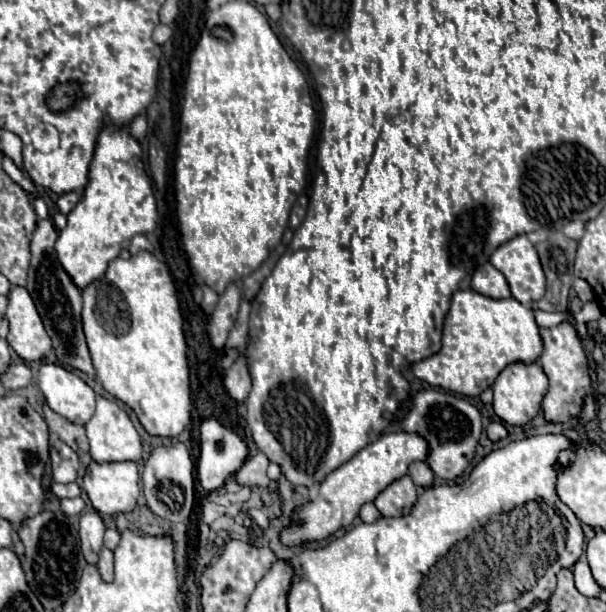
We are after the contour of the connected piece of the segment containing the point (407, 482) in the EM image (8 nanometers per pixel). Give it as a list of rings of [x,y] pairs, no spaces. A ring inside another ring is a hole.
[[[405,474],[391,482],[377,498],[375,506],[383,516],[403,516],[411,510],[413,502],[417,500],[417,490],[413,480]]]

